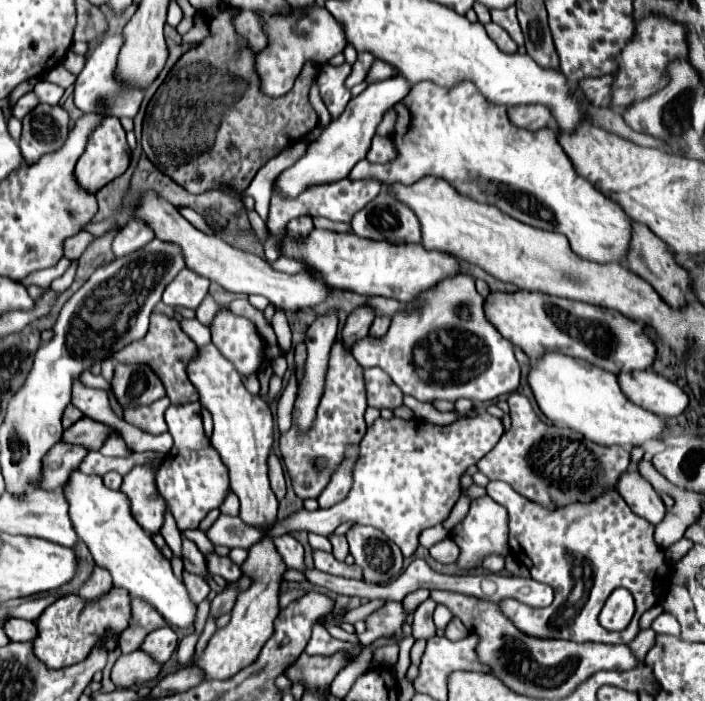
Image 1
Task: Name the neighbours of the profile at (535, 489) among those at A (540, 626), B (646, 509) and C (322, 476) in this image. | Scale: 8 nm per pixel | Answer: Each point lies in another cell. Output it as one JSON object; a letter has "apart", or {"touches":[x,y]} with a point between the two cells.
{"A":{"touches":[541,503]},"B":{"touches":[620,476]},"C":"apart"}

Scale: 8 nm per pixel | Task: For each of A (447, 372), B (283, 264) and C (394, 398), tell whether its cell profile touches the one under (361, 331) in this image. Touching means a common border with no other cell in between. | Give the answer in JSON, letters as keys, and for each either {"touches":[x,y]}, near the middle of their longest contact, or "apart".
{"A":{"touches":[358,339]},"B":"apart","C":"apart"}

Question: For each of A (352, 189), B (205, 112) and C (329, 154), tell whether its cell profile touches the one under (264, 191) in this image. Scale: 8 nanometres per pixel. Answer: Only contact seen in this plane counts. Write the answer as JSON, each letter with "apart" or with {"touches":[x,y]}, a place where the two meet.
{"A":{"touches":[269,207]},"B":{"touches":[268,161]},"C":{"touches":[291,165]}}

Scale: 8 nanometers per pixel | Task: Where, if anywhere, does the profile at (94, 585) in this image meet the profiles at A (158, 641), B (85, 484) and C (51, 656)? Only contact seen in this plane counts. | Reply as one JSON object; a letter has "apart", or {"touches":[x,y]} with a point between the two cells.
{"A":"apart","B":{"touches":[108,571]},"C":{"touches":[95,599]}}

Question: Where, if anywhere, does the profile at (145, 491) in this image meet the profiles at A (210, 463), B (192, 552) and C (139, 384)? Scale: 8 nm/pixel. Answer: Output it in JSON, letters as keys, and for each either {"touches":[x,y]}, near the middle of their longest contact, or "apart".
{"A":{"touches":[159,491]},"B":"apart","C":"apart"}

